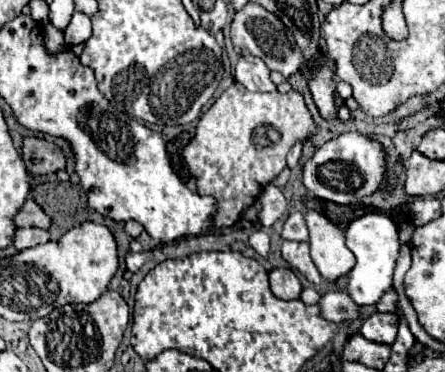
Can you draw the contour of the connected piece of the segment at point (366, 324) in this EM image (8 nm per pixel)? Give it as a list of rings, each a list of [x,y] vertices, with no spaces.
[[[375,313],[363,321],[361,335],[375,343],[391,345],[397,337],[397,315],[395,313]]]

